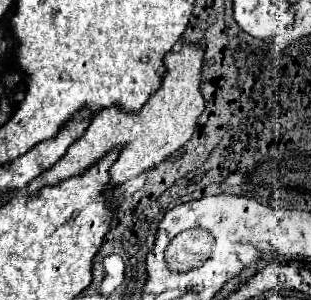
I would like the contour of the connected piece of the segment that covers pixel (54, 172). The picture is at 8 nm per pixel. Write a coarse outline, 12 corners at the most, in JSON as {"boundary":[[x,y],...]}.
{"boundary":[[203,49],[165,55],[161,89],[139,113],[101,109],[33,197],[121,149],[113,185],[191,139],[205,109]]}

